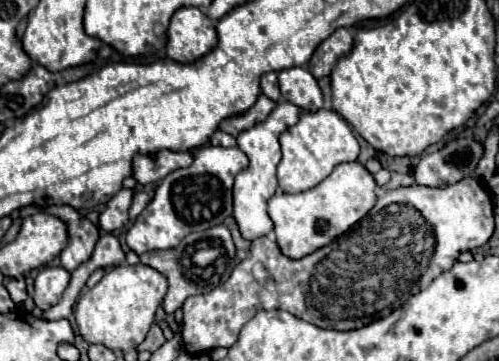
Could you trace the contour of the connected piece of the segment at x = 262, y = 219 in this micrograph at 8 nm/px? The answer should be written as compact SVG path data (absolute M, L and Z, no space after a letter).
M279 102L275 110L267 116L265 122L255 124L253 128L241 132L237 136L237 146L247 154L249 166L241 170L235 176L235 186L233 186L233 216L237 220L237 226L247 240L263 238L273 230L273 222L267 214L267 200L275 194L277 190L277 164L281 160L281 146L279 146L279 134L293 126L301 116L301 108L293 106L291 102Z

